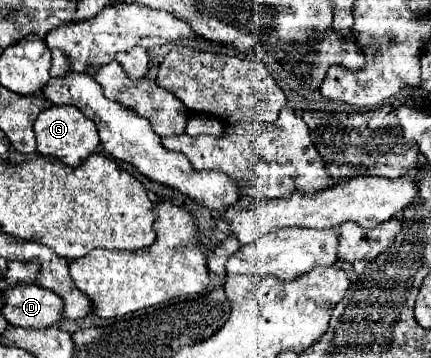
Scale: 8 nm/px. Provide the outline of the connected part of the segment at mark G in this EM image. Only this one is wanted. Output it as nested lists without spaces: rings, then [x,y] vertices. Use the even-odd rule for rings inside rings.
[[[52,106],[42,110],[34,122],[34,134],[36,134],[38,154],[56,158],[70,168],[80,166],[84,158],[90,156],[100,144],[96,124],[90,118],[86,118],[80,110],[76,110],[76,106]]]

